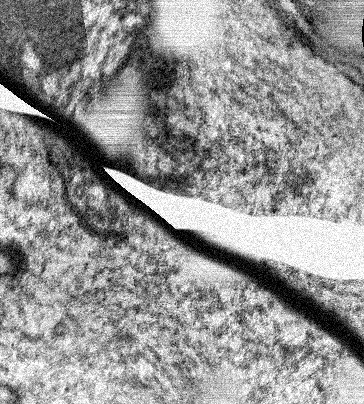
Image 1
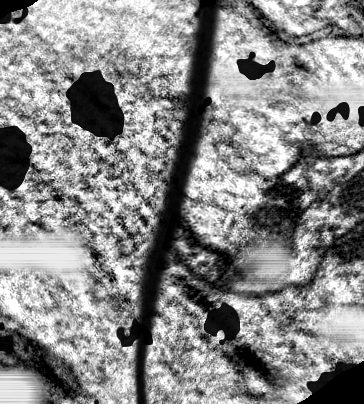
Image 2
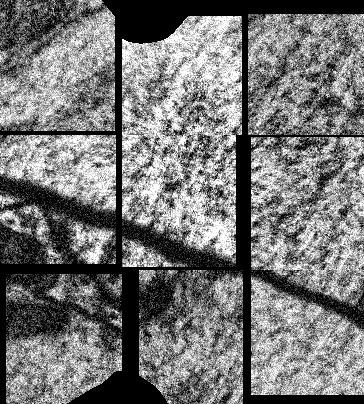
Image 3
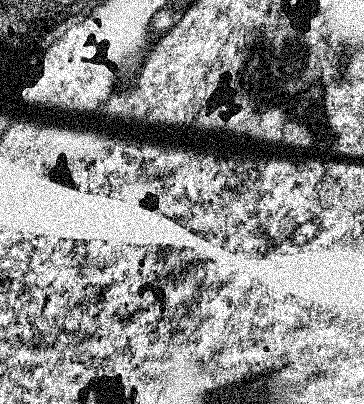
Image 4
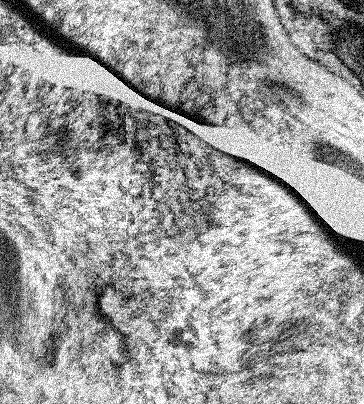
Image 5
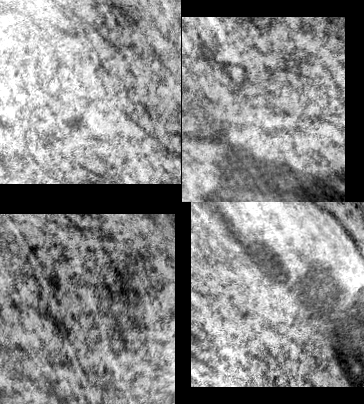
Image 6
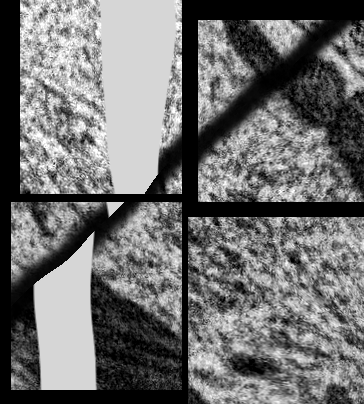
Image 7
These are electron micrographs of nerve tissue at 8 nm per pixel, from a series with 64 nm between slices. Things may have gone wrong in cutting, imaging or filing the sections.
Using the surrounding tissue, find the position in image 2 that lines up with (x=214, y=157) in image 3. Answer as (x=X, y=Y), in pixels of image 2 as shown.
(x=140, y=179)

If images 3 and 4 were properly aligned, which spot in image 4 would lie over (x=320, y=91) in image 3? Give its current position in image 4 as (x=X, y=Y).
(x=28, y=312)

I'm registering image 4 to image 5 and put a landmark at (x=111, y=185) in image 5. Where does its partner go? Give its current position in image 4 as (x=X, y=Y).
(x=170, y=250)

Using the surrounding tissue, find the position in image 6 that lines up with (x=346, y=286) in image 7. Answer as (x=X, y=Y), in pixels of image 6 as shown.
(x=138, y=293)

